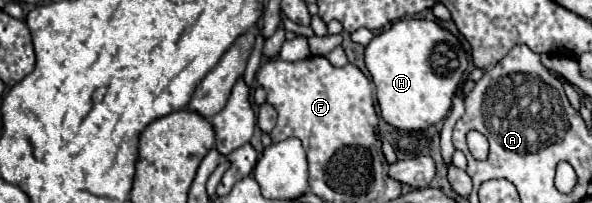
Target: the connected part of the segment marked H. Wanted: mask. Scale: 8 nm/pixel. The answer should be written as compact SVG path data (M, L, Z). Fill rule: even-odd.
M401 19L371 39L365 47L365 65L375 83L381 117L395 129L421 131L447 117L451 97L469 63L457 37L439 23Z

